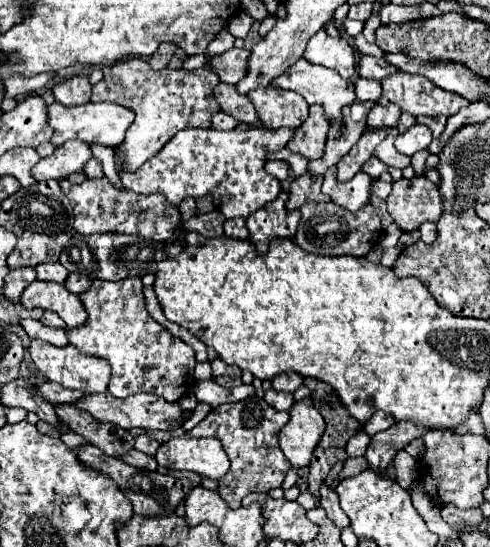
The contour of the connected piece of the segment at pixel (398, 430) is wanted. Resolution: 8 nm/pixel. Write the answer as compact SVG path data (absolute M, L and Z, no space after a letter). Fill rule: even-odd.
M396 422L392 428L388 428L380 434L374 434L372 442L366 450L370 470L382 474L398 450L402 450L412 440L422 438L428 430L432 430L432 428L416 426L414 422Z

